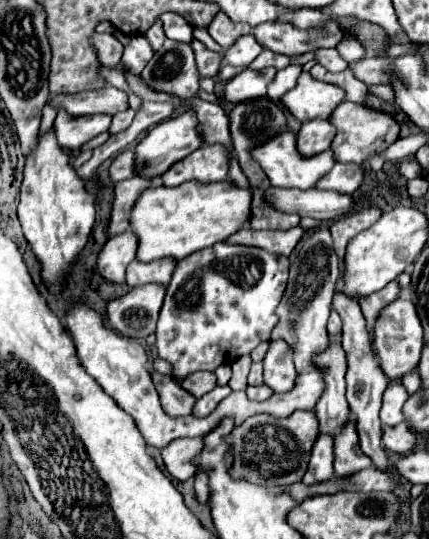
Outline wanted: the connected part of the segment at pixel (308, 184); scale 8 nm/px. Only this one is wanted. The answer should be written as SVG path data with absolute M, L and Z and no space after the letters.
M283 132L279 136L275 136L273 140L269 140L267 144L255 148L251 154L253 154L253 158L257 158L257 162L269 176L271 184L277 188L301 188L301 190L315 188L317 182L325 174L329 174L329 170L335 166L333 150L325 150L315 156L301 156L301 152L297 150L297 134L295 132Z

